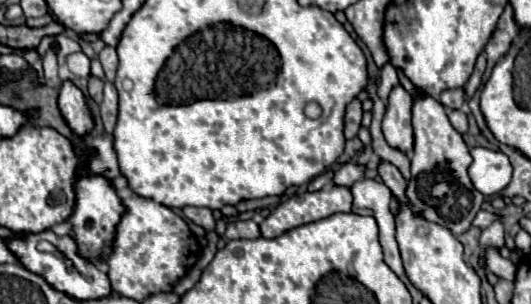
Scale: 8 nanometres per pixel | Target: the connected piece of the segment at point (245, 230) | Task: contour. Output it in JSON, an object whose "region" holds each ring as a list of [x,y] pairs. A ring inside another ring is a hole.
{"region":[[[234,220],[226,226],[226,238],[234,240],[234,238],[258,238],[260,236],[260,228],[254,220]]]}

